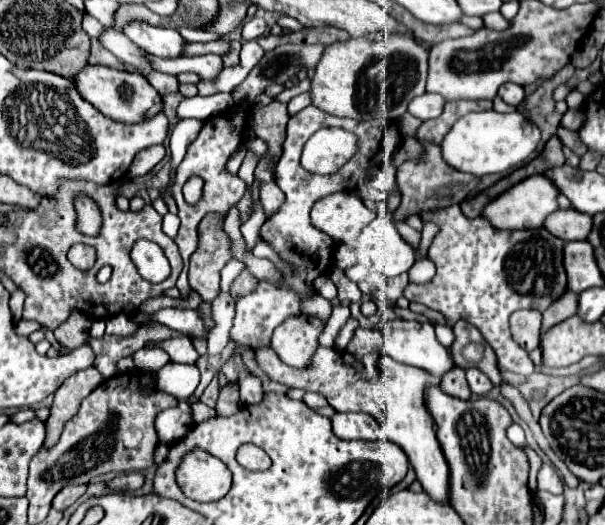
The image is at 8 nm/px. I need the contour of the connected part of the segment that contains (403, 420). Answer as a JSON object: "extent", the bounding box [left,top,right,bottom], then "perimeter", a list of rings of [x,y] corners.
{"extent":[380,354,450,504],"perimeter":[[[384,354],[380,358],[380,384],[384,386],[386,398],[386,418],[380,422],[382,434],[404,450],[424,492],[436,502],[450,504],[450,466],[436,438],[432,416],[424,410],[424,386],[438,386],[440,378],[432,378],[424,370],[400,364]]]}

